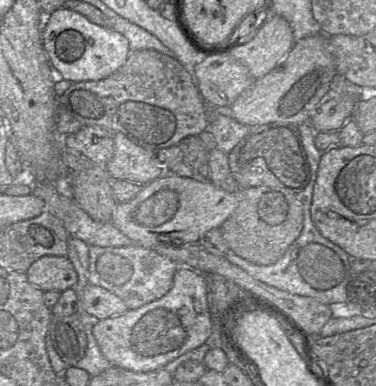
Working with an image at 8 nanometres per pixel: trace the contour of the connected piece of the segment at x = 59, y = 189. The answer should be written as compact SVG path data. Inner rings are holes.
M62 165L62 176L52 183L35 183L32 187L32 192L35 196L44 200L46 210L57 217L66 228L69 236L80 239L87 243L89 246L101 246L101 247L122 247L130 246L132 241L118 230L111 222L99 222L92 219L70 196L70 184L67 183L67 178L63 178L63 165Z

